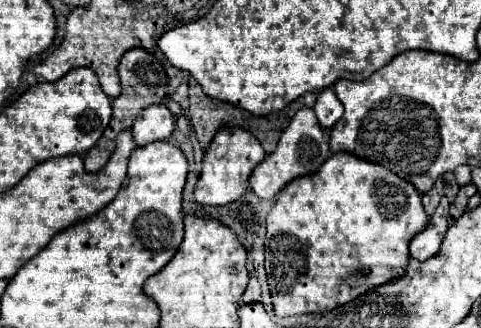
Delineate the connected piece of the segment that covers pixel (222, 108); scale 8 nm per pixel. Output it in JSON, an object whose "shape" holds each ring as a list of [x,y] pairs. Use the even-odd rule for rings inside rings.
{"shape":[[[193,77],[189,79],[189,101],[191,101],[189,111],[191,111],[191,123],[193,123],[193,129],[195,129],[197,139],[199,139],[199,143],[201,143],[201,147],[203,147],[203,149],[207,149],[207,145],[209,145],[211,137],[215,135],[215,131],[217,131],[219,127],[223,127],[223,125],[231,125],[231,127],[243,127],[243,129],[247,129],[247,131],[251,131],[251,133],[255,133],[255,135],[257,135],[257,139],[261,141],[263,149],[265,149],[267,153],[271,153],[271,149],[275,149],[275,145],[277,145],[279,137],[269,137],[269,131],[281,131],[281,129],[285,127],[285,123],[281,123],[281,117],[283,117],[283,119],[289,119],[289,117],[295,113],[295,109],[301,109],[303,105],[311,105],[311,107],[313,107],[313,105],[315,105],[315,99],[317,99],[317,93],[305,93],[305,95],[301,95],[299,99],[291,101],[283,111],[273,113],[273,115],[267,115],[267,117],[257,117],[257,115],[249,113],[247,109],[235,107],[235,105],[231,105],[231,103],[227,103],[227,101],[211,99],[209,95],[205,97],[205,93],[203,93],[201,85],[199,85]]]}

